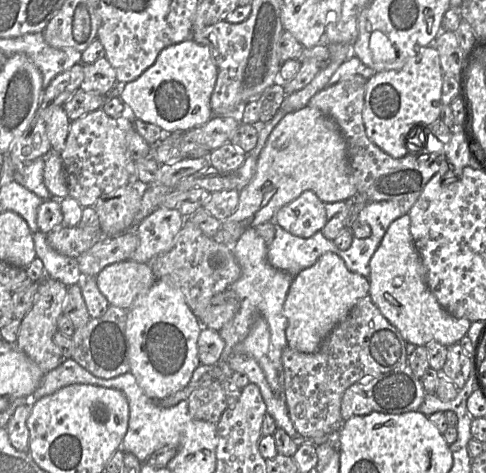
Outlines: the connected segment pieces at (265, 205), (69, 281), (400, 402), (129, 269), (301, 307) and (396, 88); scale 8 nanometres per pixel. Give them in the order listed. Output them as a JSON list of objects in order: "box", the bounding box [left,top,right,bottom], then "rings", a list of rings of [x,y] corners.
[{"box":[213,106,357,249],"rings":[[[310,106],[286,114],[272,130],[258,157],[253,178],[240,190],[236,211],[221,221],[221,228],[213,239],[233,249],[247,229],[266,222],[274,222],[276,212],[304,191],[313,191],[324,203],[346,201],[357,194],[349,165],[347,144],[342,132],[332,118]]]},{"box":[33,230,88,287],"rings":[[[38,230],[33,234],[33,238],[35,243],[36,257],[43,262],[50,278],[57,279],[68,287],[76,284],[79,285],[83,278],[88,278],[82,275],[79,269],[77,258],[60,254],[51,248],[47,242],[46,233]]]},{"box":[341,364,427,421],"rings":[[[408,364],[354,383],[345,390],[341,400],[341,416],[344,421],[356,415],[367,415],[371,412],[401,414],[418,411],[427,393],[421,379],[417,378]]]},{"box":[95,260,157,309],"rings":[[[126,260],[106,266],[95,279],[100,292],[112,306],[129,309],[138,299],[146,296],[155,284],[157,278],[147,263]]]},{"box":[283,252,369,353],"rings":[[[332,252],[324,253],[317,262],[294,276],[284,302],[283,312],[287,319],[287,346],[302,353],[314,353],[332,330],[347,316],[359,300],[369,294],[369,279],[351,272],[342,258]]]},{"box":[362,47,442,158],"rings":[[[422,47],[401,69],[376,72],[367,79],[362,111],[368,138],[393,158],[402,158],[412,149],[419,150],[419,143],[415,141],[423,136],[429,125],[439,119],[442,83],[439,53],[432,47]]]}]

